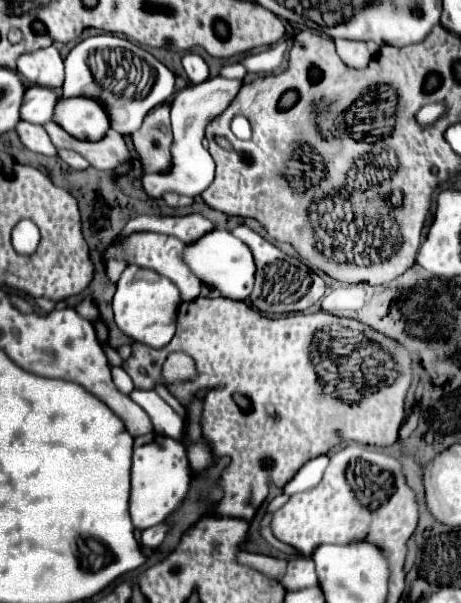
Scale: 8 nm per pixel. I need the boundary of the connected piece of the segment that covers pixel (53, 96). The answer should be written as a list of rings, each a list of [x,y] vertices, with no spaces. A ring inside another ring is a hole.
[[[35,85],[29,87],[23,99],[21,107],[21,119],[37,125],[45,125],[47,121],[53,121],[53,111],[59,101],[59,95],[53,89]]]

